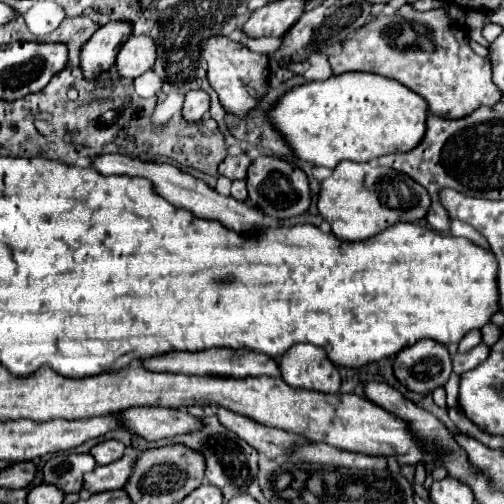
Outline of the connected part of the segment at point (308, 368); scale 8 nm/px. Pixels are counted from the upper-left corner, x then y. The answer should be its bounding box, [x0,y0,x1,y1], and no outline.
[280,344,342,394]

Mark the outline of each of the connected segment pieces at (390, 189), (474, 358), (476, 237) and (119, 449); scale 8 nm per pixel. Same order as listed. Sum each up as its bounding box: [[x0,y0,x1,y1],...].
[[318,162,432,240],[452,344,490,374],[452,220,488,250],[90,440,124,464]]

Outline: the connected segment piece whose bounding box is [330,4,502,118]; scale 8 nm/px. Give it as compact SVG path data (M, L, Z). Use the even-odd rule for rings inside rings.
M404 4L392 14L376 16L342 44L340 64L330 68L332 74L372 72L398 80L420 94L434 114L444 118L468 116L478 106L492 106L502 98L492 82L490 60L480 58L470 48L466 28L454 24L444 8L418 12L414 6Z

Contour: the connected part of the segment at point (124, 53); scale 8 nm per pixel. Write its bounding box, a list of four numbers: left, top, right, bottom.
[116,36,156,78]

